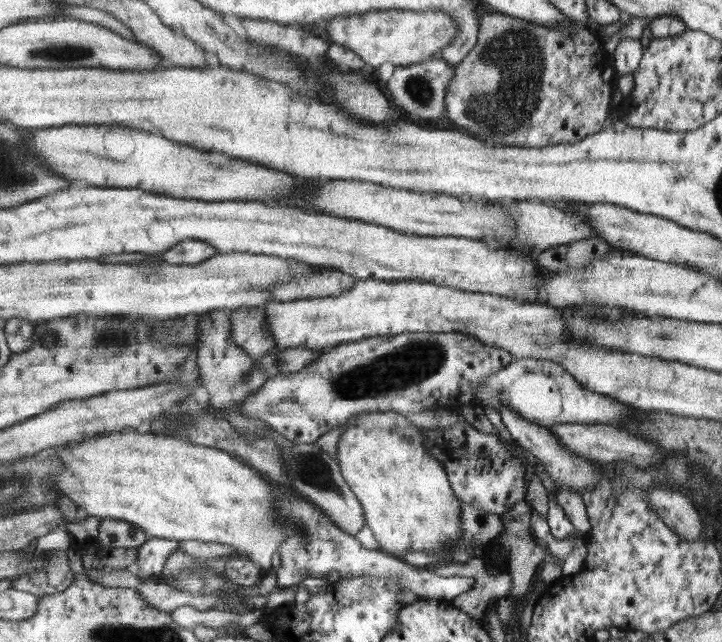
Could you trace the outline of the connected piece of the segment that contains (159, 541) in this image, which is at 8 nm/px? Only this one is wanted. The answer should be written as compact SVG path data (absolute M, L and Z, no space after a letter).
M148 538L138 550L138 575L140 581L160 578L166 560L172 552L180 548L180 541L170 541L162 538Z

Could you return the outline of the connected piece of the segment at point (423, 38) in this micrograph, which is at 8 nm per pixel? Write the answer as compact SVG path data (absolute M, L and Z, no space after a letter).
M404 9L370 10L368 13L335 16L327 21L326 30L332 43L358 54L365 64L376 70L386 62L395 67L402 67L439 57L440 51L448 47L459 32L455 20L448 13Z

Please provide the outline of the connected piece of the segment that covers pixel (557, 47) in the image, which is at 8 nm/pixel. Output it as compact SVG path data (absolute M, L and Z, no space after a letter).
M488 11L479 18L478 45L460 65L454 67L454 78L446 89L448 118L465 130L474 122L492 132L508 134L520 126L520 140L528 148L542 148L555 144L573 144L601 132L608 118L608 106L612 98L610 84L602 82L604 50L602 41L596 38L584 24L573 21L573 31L546 28L521 18Z

